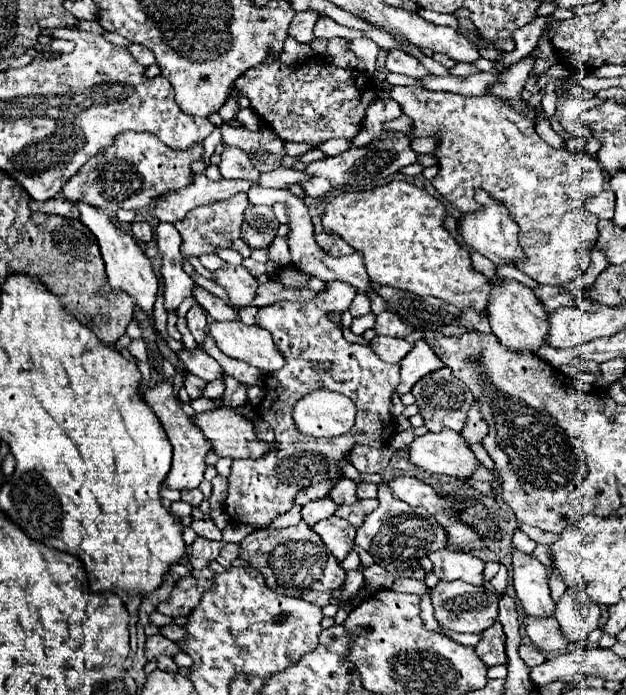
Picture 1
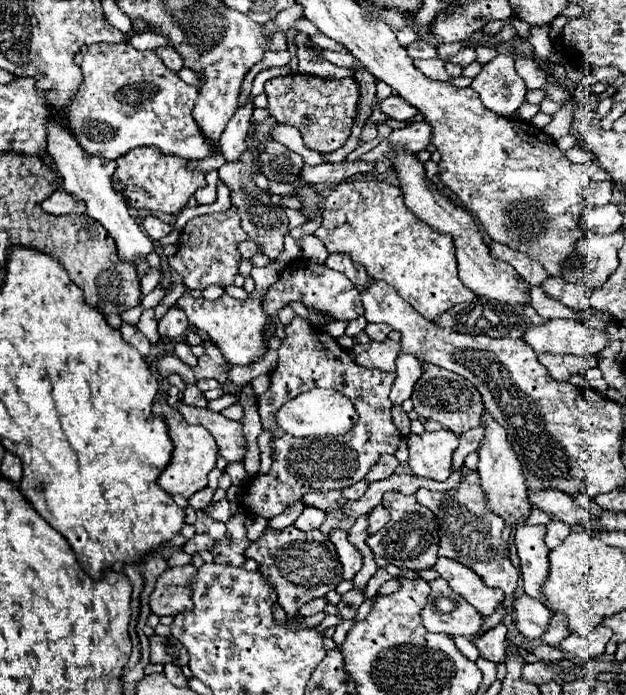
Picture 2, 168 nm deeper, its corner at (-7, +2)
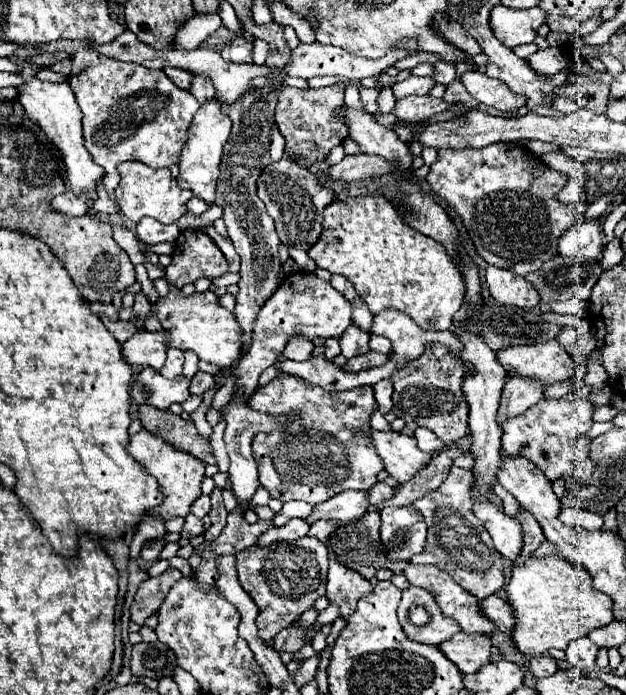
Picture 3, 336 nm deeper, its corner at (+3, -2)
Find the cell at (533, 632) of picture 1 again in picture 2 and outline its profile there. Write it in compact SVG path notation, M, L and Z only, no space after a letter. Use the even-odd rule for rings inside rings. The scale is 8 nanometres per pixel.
M523 595L515 599L513 619L519 633L523 633L529 639L539 639L549 627L551 611L547 611L547 605L543 605L541 601Z

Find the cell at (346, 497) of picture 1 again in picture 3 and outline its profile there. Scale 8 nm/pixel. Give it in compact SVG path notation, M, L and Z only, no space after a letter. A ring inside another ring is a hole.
M287 501L283 503L283 509L273 517L273 525L277 527L283 527L287 521L295 519L295 517L307 517L307 513L313 511L313 505L309 503L303 503L303 501Z

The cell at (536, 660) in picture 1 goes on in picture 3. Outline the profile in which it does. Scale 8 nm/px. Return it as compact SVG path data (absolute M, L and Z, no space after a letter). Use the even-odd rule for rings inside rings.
M541 655L541 657L533 657L529 661L529 671L533 673L535 679L543 679L543 677L553 675L557 671L557 665L555 665L555 661L551 657Z

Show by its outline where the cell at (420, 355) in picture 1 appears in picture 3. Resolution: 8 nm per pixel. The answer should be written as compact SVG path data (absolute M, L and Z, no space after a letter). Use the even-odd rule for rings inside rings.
M383 379L379 383L373 385L373 395L375 395L375 403L377 403L377 411L381 411L383 415L391 411L393 401L391 401L391 393L393 393L393 385L389 379Z

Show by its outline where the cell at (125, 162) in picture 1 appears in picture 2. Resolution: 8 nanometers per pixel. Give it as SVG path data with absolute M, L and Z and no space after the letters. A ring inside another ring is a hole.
M135 147L127 155L115 159L117 169L113 175L115 191L121 193L131 207L135 209L155 209L169 215L179 213L189 197L207 185L205 173L189 169L187 159L179 159L177 155L163 155L157 147Z

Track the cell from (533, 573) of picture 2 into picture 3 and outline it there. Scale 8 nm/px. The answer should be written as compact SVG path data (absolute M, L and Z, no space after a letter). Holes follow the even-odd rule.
M521 509L517 515L513 515L519 523L521 523L521 527L523 527L523 549L521 549L521 555L517 557L517 561L515 561L515 565L519 565L519 563L523 563L527 557L531 557L533 555L533 551L539 547L539 543L543 543L545 541L545 535L543 535L543 531L541 531L541 527L539 527L539 523L533 519L533 515L529 515L525 509Z

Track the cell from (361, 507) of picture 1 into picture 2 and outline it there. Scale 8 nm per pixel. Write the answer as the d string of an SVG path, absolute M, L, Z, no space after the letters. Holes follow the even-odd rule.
M377 505L377 507L367 515L367 521L369 521L367 531L369 531L369 533L375 533L375 531L381 529L383 525L387 525L387 521L389 521L389 511L387 511L383 505Z

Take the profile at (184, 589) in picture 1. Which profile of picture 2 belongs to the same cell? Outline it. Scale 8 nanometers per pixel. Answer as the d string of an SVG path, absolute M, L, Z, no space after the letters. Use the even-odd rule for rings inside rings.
M193 565L167 569L151 595L151 611L159 617L191 611L191 579L195 579L195 571Z

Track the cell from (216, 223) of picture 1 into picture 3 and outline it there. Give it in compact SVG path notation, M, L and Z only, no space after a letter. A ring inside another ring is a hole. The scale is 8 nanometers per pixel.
M187 229L179 235L171 259L173 261L169 267L165 267L165 273L167 281L175 287L193 283L199 277L221 277L229 267L215 241L199 229Z

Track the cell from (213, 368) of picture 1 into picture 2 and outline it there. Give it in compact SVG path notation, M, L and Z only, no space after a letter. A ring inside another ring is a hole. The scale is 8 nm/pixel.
M179 341L179 343L175 345L175 353L177 353L177 357L179 357L185 365L189 365L189 367L197 367L199 359L191 353L191 349L189 349L189 345L187 345L185 341Z

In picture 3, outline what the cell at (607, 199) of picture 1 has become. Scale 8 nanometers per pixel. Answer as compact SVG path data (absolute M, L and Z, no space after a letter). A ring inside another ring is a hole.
M603 221L591 223L575 223L559 241L559 253L565 257L577 259L577 263L591 263L597 261L603 251L601 239L601 225Z

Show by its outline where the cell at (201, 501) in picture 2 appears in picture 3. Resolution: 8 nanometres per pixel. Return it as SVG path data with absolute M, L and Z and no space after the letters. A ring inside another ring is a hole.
M201 495L201 497L193 503L193 507L191 507L191 513L193 513L195 517L199 517L199 519L203 519L209 511L211 511L211 501L209 501L207 495Z

